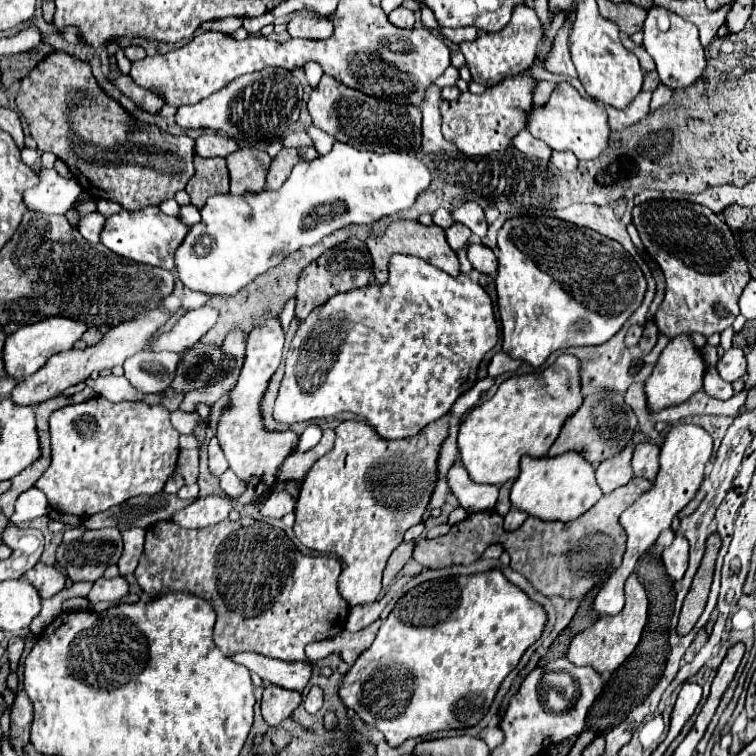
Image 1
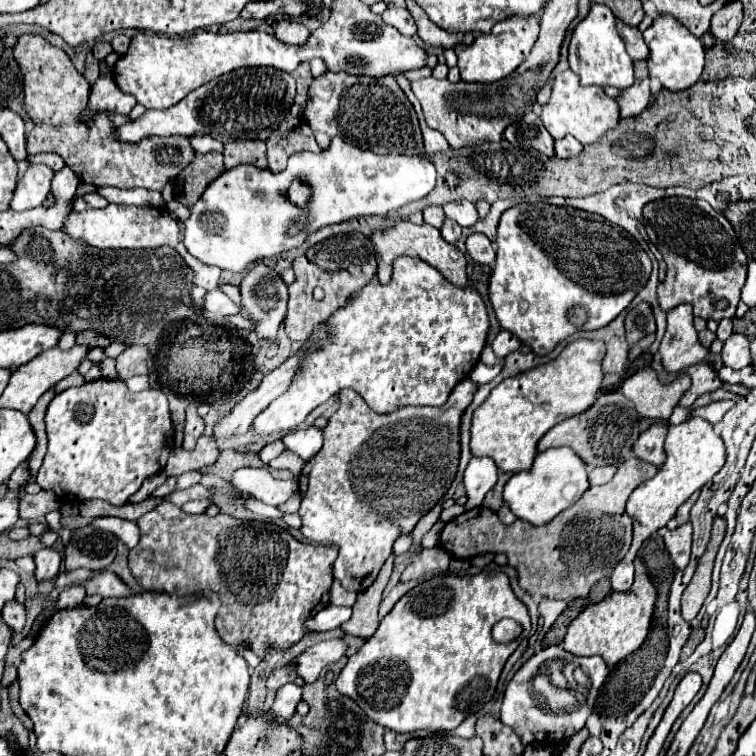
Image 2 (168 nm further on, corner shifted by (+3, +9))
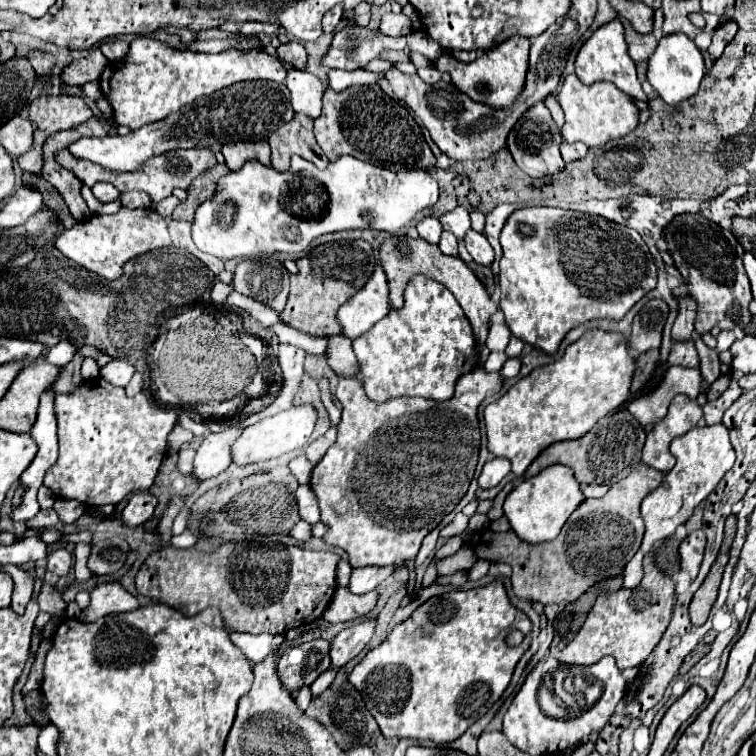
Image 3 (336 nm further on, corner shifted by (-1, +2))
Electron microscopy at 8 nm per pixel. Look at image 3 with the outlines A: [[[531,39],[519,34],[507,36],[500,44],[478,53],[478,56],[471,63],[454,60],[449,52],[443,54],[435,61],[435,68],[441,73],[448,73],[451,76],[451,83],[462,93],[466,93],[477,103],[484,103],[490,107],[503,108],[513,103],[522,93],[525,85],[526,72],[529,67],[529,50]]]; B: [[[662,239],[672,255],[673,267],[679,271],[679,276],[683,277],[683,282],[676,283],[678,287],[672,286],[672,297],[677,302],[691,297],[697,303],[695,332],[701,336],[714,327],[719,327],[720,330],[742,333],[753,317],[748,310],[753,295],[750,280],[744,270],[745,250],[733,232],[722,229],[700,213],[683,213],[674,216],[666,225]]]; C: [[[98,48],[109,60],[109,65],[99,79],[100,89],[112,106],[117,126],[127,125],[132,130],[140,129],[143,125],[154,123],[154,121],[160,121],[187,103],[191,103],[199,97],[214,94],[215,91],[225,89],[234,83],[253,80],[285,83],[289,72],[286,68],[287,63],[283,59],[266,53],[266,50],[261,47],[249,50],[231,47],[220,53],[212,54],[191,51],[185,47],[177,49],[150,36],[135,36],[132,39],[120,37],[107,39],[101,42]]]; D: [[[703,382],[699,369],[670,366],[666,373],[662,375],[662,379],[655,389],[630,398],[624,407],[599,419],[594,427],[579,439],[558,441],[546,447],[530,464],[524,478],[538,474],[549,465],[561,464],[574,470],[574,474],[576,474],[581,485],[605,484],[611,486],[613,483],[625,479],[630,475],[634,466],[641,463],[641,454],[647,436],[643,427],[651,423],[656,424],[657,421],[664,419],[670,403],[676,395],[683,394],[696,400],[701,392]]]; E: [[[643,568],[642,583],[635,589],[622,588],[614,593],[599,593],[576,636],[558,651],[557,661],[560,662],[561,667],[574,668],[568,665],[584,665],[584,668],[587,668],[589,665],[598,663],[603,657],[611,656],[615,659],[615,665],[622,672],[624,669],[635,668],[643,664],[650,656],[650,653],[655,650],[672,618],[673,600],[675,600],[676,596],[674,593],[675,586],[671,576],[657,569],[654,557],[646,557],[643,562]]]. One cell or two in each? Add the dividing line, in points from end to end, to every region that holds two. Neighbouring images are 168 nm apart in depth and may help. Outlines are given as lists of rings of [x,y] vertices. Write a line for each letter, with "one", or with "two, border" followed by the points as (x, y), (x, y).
A: one
B: one
C: two, border (130, 39), (125, 55), (109, 62)
D: two, border (624, 406), (633, 416), (643, 426)
E: one

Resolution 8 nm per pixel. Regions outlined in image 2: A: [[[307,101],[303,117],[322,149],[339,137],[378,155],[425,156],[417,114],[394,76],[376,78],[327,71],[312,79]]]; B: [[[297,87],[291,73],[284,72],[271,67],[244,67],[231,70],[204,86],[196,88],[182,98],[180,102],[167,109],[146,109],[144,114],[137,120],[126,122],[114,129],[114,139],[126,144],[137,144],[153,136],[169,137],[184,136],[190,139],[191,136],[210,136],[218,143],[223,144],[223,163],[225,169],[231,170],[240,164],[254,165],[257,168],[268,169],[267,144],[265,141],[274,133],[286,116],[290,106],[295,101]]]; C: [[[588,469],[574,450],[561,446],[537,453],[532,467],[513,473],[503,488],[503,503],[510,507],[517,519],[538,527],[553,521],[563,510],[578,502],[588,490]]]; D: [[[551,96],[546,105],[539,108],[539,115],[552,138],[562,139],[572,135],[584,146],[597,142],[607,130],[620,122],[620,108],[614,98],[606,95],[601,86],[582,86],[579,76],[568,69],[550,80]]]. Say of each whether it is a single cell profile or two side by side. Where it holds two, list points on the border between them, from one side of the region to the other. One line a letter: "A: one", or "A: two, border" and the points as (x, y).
A: one
B: two, border (264, 141), (261, 139), (241, 138), (228, 141), (223, 145)
C: one
D: one

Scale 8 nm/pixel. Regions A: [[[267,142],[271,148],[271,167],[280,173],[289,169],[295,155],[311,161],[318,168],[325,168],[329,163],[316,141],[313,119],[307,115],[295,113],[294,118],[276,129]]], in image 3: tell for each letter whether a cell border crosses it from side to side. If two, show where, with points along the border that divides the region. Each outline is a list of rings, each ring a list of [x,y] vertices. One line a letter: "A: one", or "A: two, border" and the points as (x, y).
A: one

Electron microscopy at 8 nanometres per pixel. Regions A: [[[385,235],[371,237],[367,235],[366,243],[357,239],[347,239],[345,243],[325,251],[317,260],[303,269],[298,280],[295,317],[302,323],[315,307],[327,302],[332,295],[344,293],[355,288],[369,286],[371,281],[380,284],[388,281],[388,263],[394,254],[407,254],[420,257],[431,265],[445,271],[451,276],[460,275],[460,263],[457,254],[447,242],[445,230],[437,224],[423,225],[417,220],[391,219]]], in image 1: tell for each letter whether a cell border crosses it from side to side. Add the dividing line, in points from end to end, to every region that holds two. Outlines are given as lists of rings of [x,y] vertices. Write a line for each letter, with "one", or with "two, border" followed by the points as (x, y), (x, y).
A: two, border (366, 243), (365, 245), (372, 262), (373, 280)

